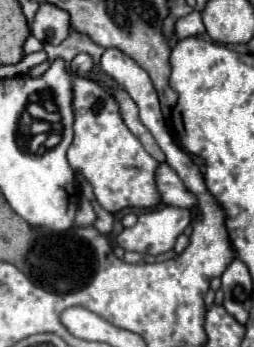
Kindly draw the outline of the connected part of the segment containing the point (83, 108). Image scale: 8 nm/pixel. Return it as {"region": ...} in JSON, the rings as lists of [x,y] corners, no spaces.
{"region":[[[75,78],[73,92],[75,138],[71,148],[67,150],[67,160],[71,168],[81,172],[89,180],[97,202],[111,214],[123,208],[157,206],[161,200],[155,184],[159,162],[141,146],[141,142],[125,126],[117,100],[95,80],[89,78]]]}

